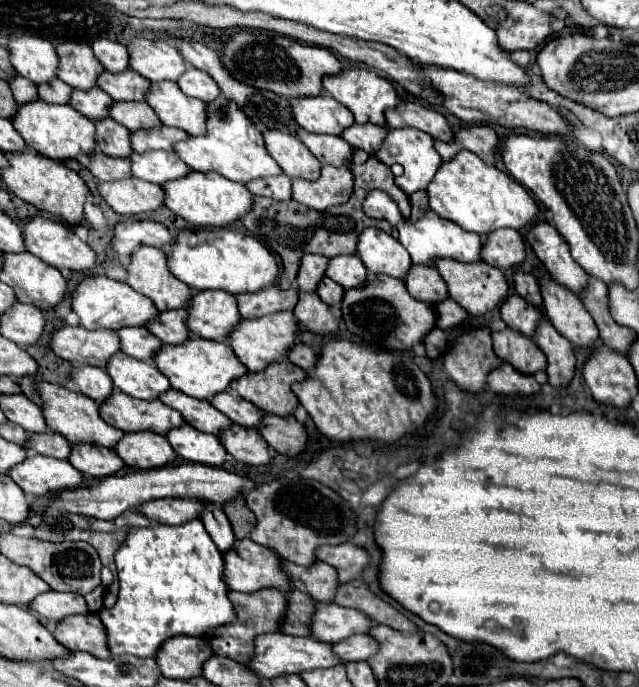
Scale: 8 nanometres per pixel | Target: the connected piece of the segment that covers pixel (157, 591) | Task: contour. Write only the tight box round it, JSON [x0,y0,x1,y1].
[98,520,236,658]

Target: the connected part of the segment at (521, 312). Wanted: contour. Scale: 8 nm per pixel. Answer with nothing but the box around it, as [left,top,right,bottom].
[500,294,542,336]

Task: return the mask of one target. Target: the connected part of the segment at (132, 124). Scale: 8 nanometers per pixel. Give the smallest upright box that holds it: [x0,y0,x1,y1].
[110,102,160,132]

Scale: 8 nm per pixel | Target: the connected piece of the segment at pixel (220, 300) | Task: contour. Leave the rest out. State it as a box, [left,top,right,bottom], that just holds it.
[186,290,240,340]

